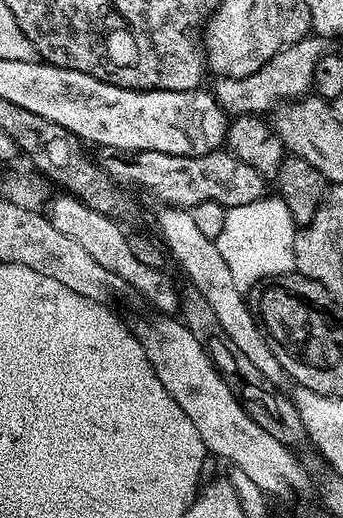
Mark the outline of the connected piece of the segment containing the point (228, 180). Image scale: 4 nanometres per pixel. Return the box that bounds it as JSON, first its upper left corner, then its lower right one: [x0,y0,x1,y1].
[104,148,267,210]

